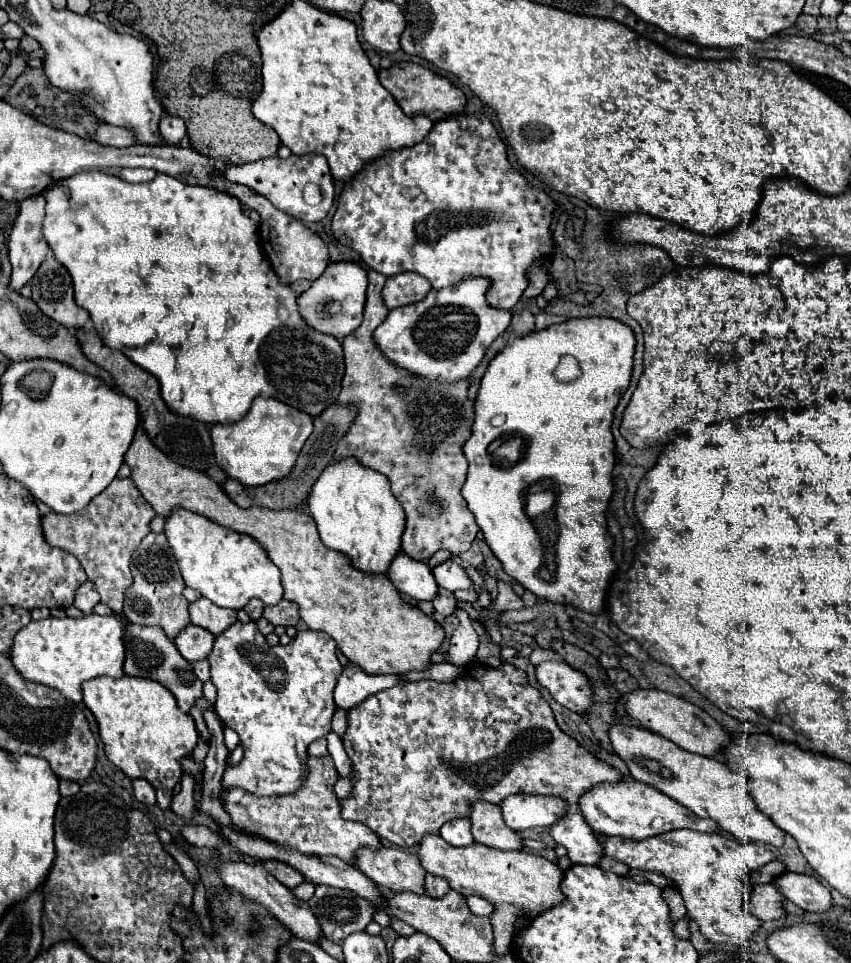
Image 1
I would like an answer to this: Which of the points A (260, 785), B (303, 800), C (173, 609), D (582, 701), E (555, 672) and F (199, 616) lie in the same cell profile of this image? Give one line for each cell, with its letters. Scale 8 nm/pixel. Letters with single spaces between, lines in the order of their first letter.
A
B
C
D E
F

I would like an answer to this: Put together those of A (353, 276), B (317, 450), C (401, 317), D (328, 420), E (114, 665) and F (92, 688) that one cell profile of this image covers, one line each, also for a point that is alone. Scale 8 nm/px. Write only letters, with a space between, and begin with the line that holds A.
A
B D
C
E
F

